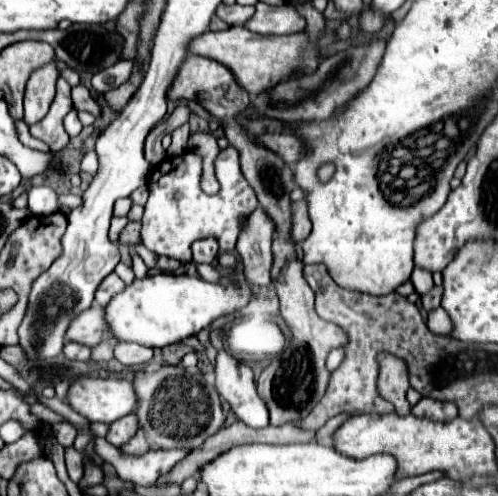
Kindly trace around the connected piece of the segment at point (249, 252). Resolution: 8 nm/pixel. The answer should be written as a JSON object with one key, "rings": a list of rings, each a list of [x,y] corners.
{"rings":[[[261,206],[255,208],[255,212],[249,216],[247,226],[241,230],[241,236],[237,240],[237,250],[241,254],[243,266],[245,266],[245,276],[251,286],[269,286],[271,284],[271,266],[273,266],[273,244],[275,238],[275,224],[273,220],[261,210]]]}

